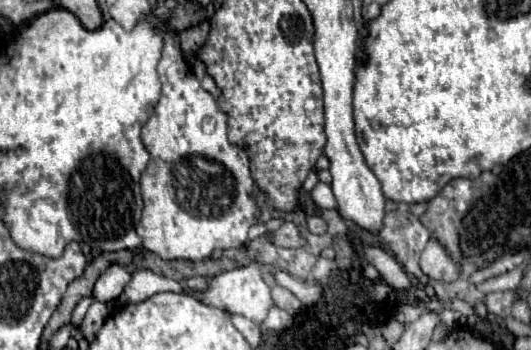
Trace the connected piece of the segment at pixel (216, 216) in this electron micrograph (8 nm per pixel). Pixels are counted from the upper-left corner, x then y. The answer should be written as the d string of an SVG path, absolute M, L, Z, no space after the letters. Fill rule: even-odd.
M171 32L165 34L163 56L157 64L157 72L161 80L161 98L141 132L141 140L151 160L141 174L143 220L137 226L137 234L143 238L143 246L163 260L185 258L197 262L211 256L215 248L235 248L247 240L249 224L255 224L257 218L257 206L251 198L253 178L243 150L227 142L227 116L217 108L215 98L201 88L191 66L175 46Z

